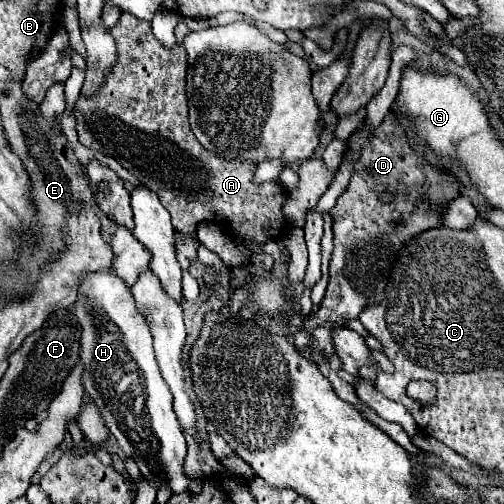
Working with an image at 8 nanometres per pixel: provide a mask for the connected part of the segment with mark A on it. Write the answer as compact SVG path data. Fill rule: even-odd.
M124 12L120 16L120 20L116 22L116 26L112 28L112 36L116 40L116 46L118 46L118 60L116 64L112 66L112 72L108 74L108 80L106 80L106 86L100 88L92 98L86 98L86 96L80 96L80 100L76 102L76 130L78 130L78 140L80 144L88 146L88 148L94 148L106 156L112 156L116 158L120 164L124 164L124 168L136 176L144 186L150 186L158 196L160 196L160 202L168 208L170 216L172 216L172 226L178 230L178 232L184 232L184 234L194 234L198 224L200 222L218 222L222 226L226 226L224 230L230 234L230 236L238 236L242 240L250 240L250 242L256 242L256 244L266 244L270 238L274 236L280 236L286 232L288 228L288 220L284 218L282 214L282 206L286 202L286 190L278 184L278 182L264 182L264 184L256 184L254 186L254 172L256 172L256 164L252 160L226 160L226 158L220 158L208 150L204 150L200 146L200 142L194 138L190 126L188 126L188 98L186 98L186 70L188 70L188 56L186 56L186 50L184 46L174 46L172 50L164 48L160 44L160 40L154 36L152 32L152 24L148 20L140 20L136 18L134 14L128 14Z

